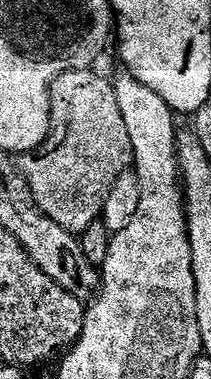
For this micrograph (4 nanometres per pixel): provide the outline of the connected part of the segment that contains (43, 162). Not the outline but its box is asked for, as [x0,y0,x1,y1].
[22,70,134,236]

